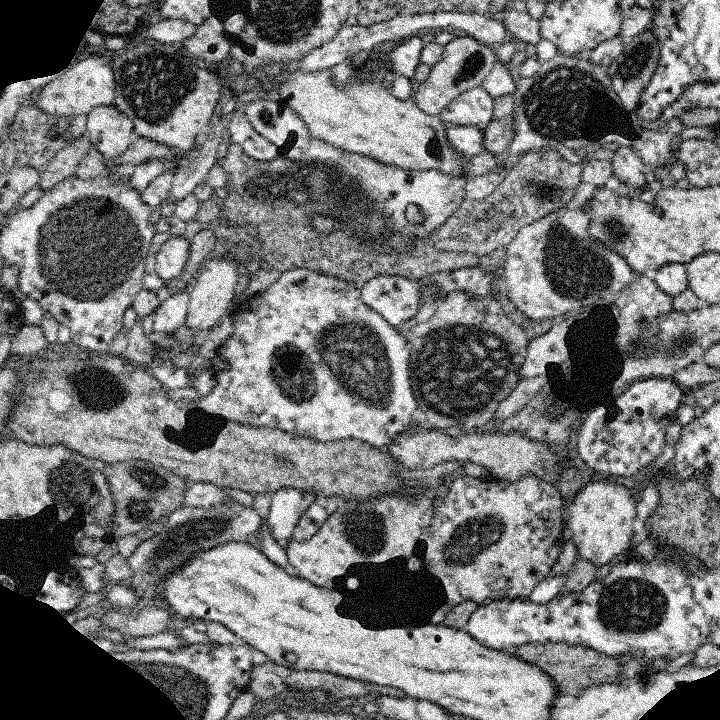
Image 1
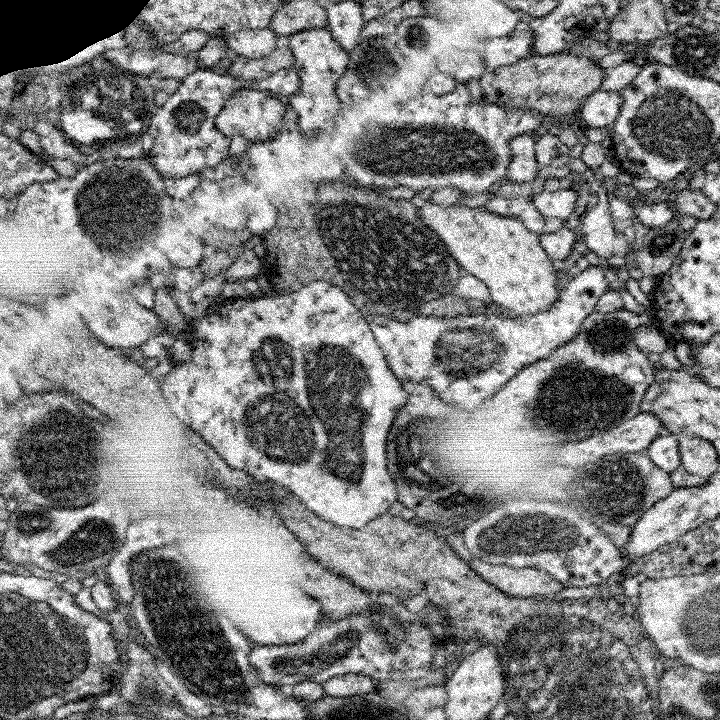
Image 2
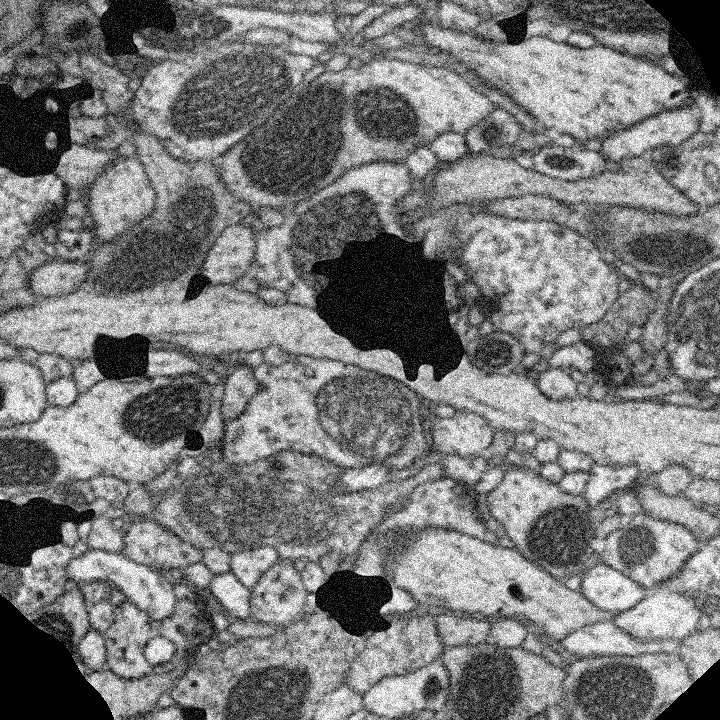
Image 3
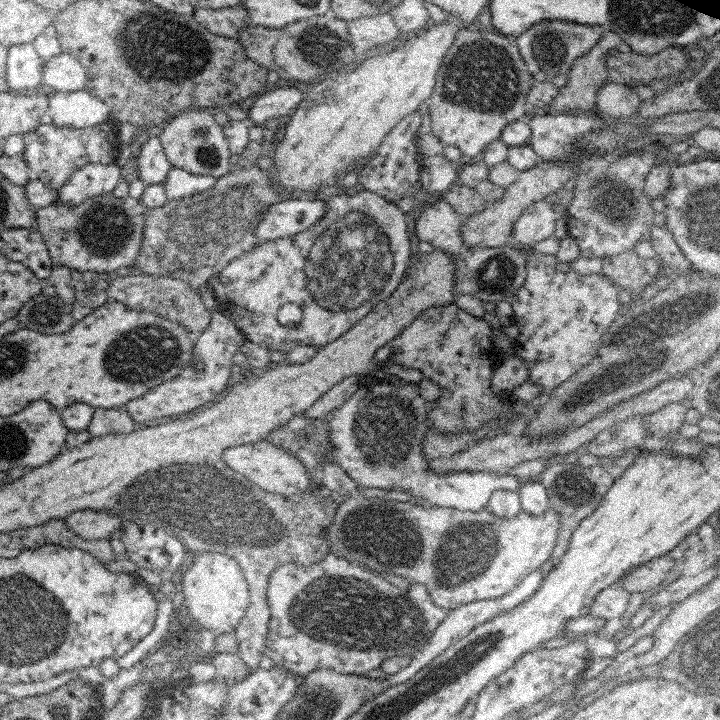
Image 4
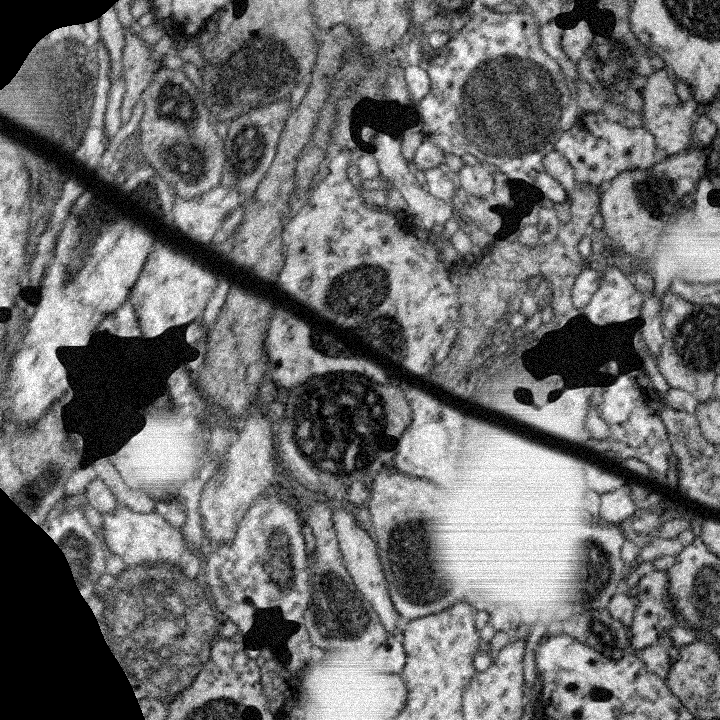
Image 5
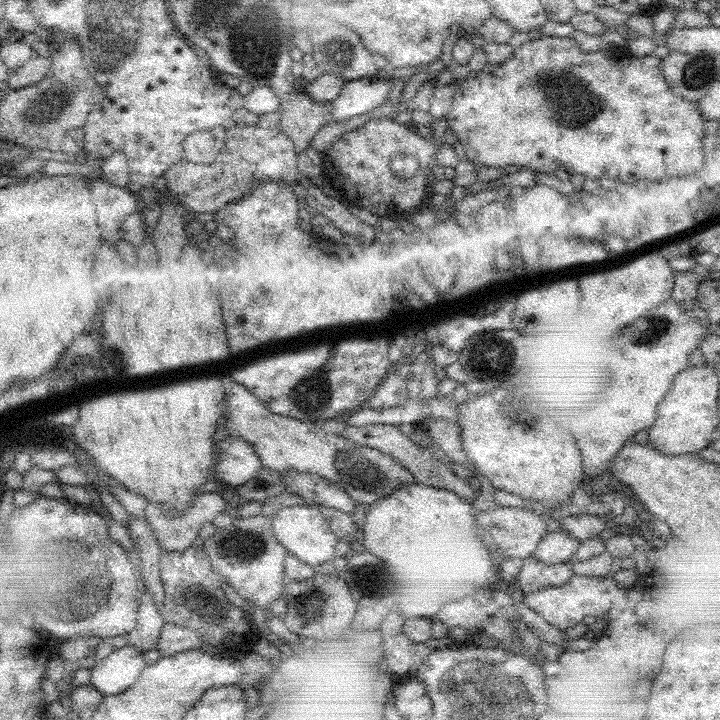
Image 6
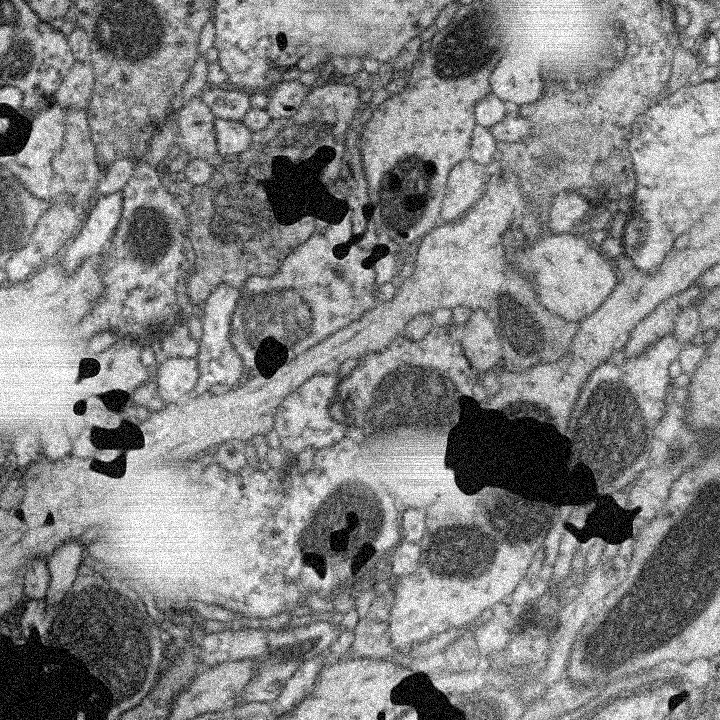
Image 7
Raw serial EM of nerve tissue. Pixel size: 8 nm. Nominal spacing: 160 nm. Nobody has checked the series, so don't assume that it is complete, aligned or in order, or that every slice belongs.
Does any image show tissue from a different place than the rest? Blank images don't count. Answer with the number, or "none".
6

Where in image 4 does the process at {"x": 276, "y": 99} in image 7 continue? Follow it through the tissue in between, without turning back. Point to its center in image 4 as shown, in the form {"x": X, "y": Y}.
{"x": 104, "y": 235}

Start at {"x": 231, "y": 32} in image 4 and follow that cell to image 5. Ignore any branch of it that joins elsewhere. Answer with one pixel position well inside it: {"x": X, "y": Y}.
{"x": 719, "y": 428}

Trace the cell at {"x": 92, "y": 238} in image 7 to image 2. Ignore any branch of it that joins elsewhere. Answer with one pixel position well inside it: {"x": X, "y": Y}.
{"x": 522, "y": 167}

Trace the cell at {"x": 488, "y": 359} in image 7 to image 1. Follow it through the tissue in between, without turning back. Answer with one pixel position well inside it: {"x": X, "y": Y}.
{"x": 544, "y": 354}

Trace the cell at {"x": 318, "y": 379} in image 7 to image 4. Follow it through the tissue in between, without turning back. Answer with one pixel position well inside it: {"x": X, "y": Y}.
{"x": 454, "y": 349}

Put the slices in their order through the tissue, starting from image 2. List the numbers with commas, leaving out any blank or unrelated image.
2, 5, 1, 4, 3, 7

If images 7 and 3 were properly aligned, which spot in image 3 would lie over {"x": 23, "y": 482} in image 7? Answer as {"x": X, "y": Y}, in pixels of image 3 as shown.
{"x": 656, "y": 488}

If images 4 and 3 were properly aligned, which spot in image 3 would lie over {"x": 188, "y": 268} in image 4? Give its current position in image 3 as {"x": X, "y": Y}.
{"x": 215, "y": 477}

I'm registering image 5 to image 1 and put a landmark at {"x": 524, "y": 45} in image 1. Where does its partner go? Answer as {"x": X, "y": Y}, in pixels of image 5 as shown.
{"x": 654, "y": 537}

